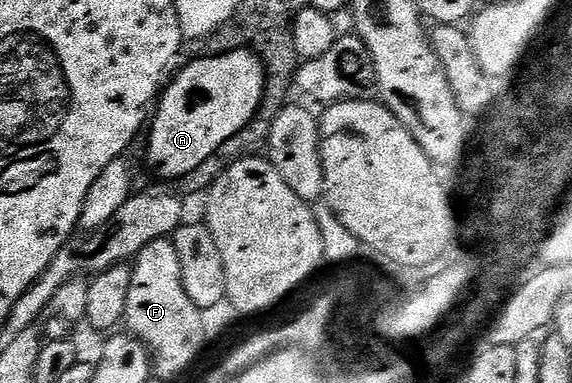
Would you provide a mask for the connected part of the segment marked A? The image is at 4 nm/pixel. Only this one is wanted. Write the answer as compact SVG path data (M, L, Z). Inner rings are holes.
M246 47L223 53L219 57L192 59L190 63L180 70L179 77L172 84L170 81L166 85L154 109L155 121L152 124L150 121L149 124L151 137L147 140L147 160L163 180L179 180L190 172L198 173L201 162L212 159L219 148L229 142L229 138L238 134L255 117L259 104L263 101L263 87L267 85L267 74L262 59Z

